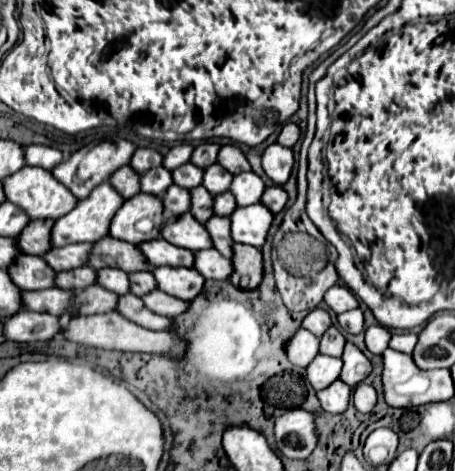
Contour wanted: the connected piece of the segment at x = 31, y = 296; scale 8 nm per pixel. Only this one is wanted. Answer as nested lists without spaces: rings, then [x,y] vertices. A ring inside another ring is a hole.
[[[48,288],[48,290],[32,290],[22,292],[22,306],[34,312],[48,312],[54,316],[60,316],[68,310],[68,304],[72,300],[74,292],[60,290],[60,288]]]

